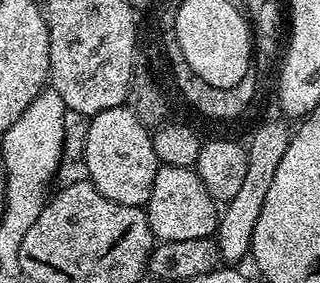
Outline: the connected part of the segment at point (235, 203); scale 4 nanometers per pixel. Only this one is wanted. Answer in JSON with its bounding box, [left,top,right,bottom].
[214,120,291,266]

